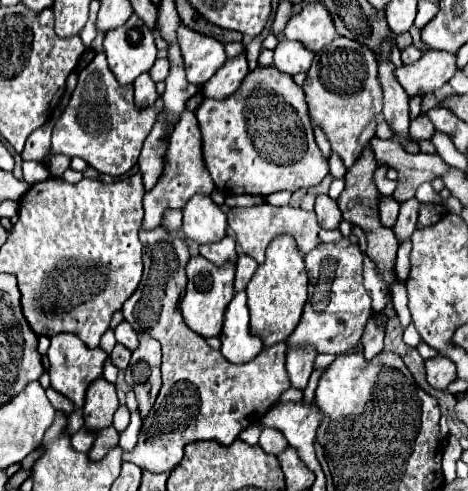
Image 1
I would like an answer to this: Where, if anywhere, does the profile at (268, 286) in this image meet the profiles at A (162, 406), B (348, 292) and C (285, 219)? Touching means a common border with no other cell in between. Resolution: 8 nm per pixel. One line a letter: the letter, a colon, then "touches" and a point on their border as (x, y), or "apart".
A: touches (275, 344)
B: touches (306, 300)
C: touches (276, 238)

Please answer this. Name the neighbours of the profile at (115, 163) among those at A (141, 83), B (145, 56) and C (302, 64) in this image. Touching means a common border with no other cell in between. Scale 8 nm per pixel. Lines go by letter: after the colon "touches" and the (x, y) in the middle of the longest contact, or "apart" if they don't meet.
A: touches (134, 99)
B: touches (114, 73)
C: apart

